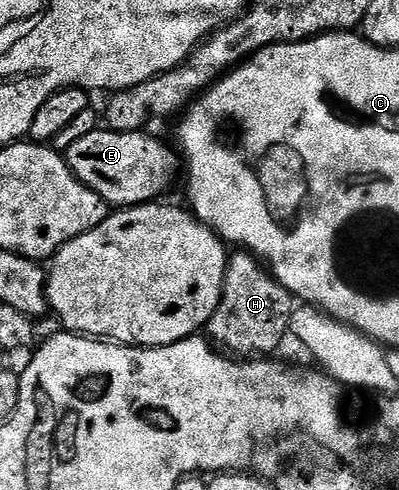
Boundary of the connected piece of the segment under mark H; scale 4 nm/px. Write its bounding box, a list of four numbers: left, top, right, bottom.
[205,250,297,357]

